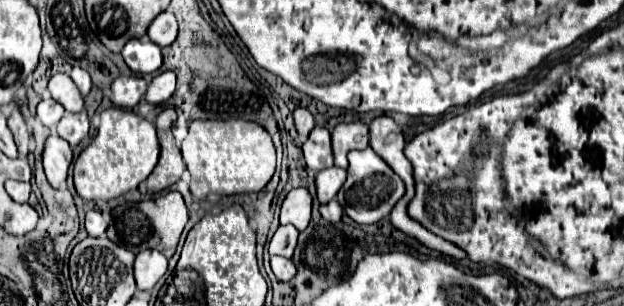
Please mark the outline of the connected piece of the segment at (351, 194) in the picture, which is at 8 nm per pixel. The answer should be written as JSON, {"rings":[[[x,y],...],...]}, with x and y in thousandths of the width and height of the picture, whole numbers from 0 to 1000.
{"rings":[[[595,484],[559,497],[556,595],[546,608],[540,654],[563,719],[569,719],[572,732],[604,732],[607,719],[623,706],[623,686],[630,686],[646,634],[649,601],[643,595],[643,582]]]}

